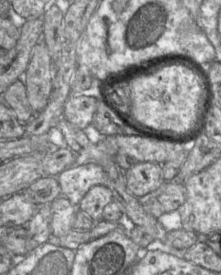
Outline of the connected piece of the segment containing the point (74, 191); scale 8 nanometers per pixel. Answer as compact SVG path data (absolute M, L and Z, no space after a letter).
M95 163L74 164L59 173L56 178L61 189L61 195L76 207L91 187L107 186L105 171Z

